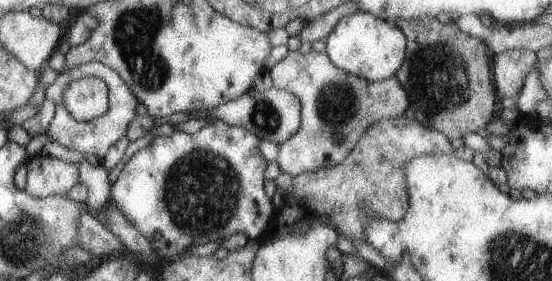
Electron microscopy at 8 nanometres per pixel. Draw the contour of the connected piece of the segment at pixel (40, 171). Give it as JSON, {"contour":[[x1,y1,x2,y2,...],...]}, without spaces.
{"contour":[[41,153,28,159,25,191,34,198,65,196,79,179,76,163,46,156]]}

